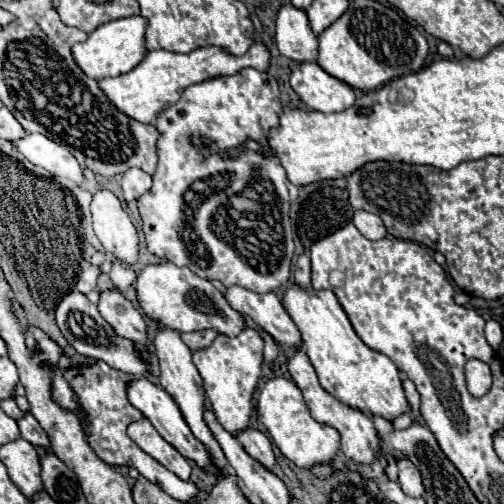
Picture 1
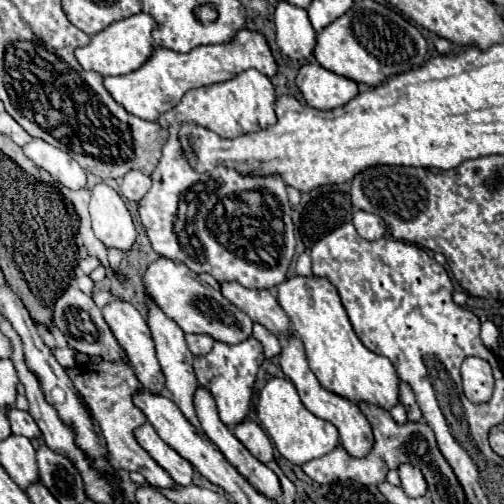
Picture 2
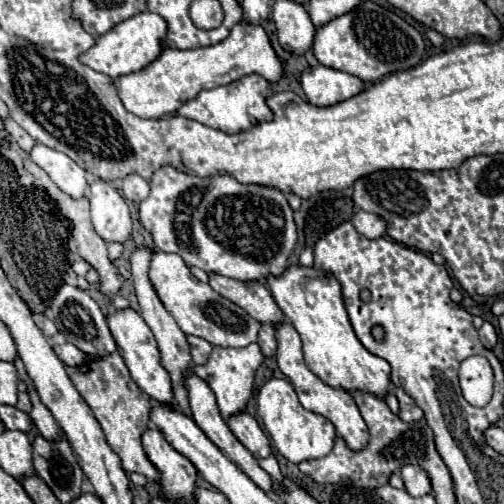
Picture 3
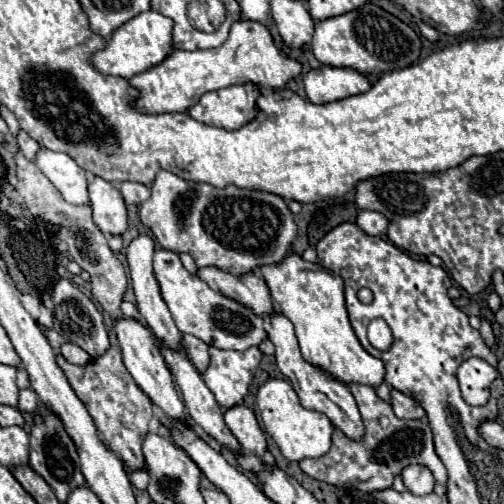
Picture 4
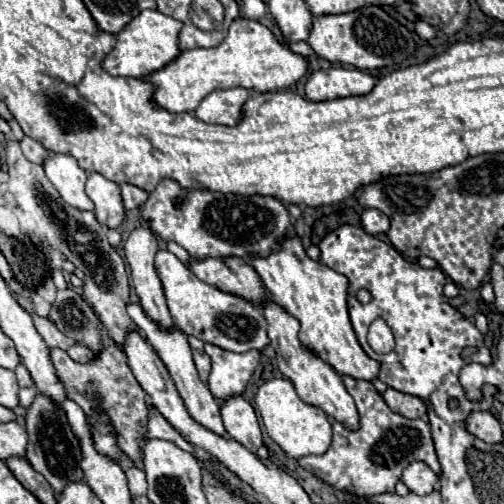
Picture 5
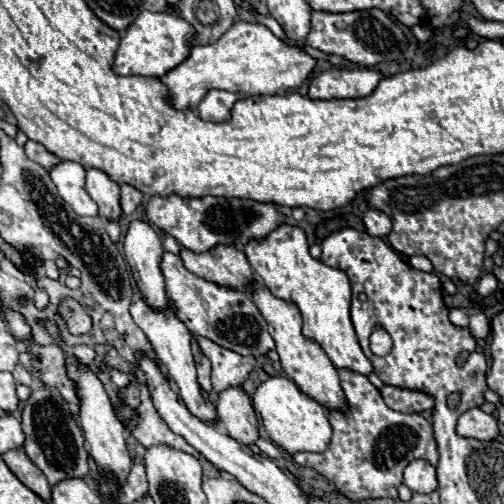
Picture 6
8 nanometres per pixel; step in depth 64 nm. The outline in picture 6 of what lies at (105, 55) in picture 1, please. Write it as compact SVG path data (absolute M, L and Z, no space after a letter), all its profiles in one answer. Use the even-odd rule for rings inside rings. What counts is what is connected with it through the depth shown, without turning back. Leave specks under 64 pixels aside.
M142 12L132 22L132 26L122 34L120 48L114 58L114 72L120 76L140 74L162 78L190 56L194 36L196 36L194 26L180 16L172 16L166 12Z

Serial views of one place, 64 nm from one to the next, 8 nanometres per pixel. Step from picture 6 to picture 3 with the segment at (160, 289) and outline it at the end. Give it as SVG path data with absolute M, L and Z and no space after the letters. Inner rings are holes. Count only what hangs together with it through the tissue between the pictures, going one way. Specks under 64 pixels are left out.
M138 246L132 254L130 254L130 264L132 264L132 280L134 280L134 288L136 288L136 298L140 304L140 316L144 318L144 322L150 326L150 330L156 336L160 354L162 354L162 366L170 372L172 384L174 384L174 396L176 402L180 404L180 408L190 414L188 408L188 398L186 398L186 390L182 386L182 376L190 370L190 348L186 342L186 334L178 328L178 324L172 320L172 316L168 314L168 310L164 308L164 304L160 302L150 278L148 278L148 270L150 270L150 260L152 260L152 252L148 250L148 246Z

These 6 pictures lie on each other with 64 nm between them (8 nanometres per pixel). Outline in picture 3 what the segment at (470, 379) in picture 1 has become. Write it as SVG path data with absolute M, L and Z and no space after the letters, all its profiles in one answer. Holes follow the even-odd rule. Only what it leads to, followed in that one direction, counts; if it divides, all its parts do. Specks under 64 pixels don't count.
M478 356L464 360L458 378L460 378L462 394L472 406L484 406L490 400L493 372L488 360Z

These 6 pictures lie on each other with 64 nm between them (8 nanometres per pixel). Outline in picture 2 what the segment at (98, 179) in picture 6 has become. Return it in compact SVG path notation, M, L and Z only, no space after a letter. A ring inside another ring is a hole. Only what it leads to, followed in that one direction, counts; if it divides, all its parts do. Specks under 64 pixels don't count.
M98 182L92 188L90 216L92 216L94 234L106 246L120 248L122 252L130 250L136 238L132 216L120 194L106 182Z

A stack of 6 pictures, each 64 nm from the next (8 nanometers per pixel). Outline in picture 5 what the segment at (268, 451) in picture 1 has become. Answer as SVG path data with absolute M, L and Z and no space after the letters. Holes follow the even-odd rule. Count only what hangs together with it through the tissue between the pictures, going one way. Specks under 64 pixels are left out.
M230 396L222 402L220 414L230 438L234 438L252 452L262 446L262 432L258 426L258 418L248 400L244 400L242 396Z

